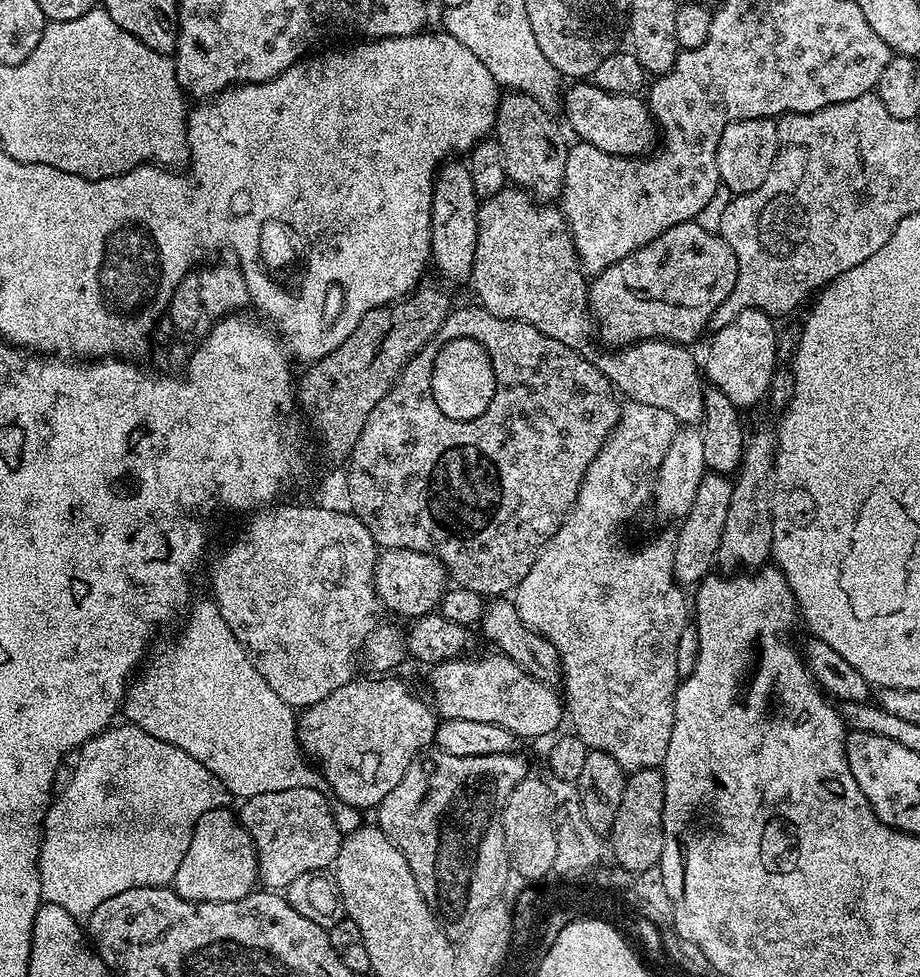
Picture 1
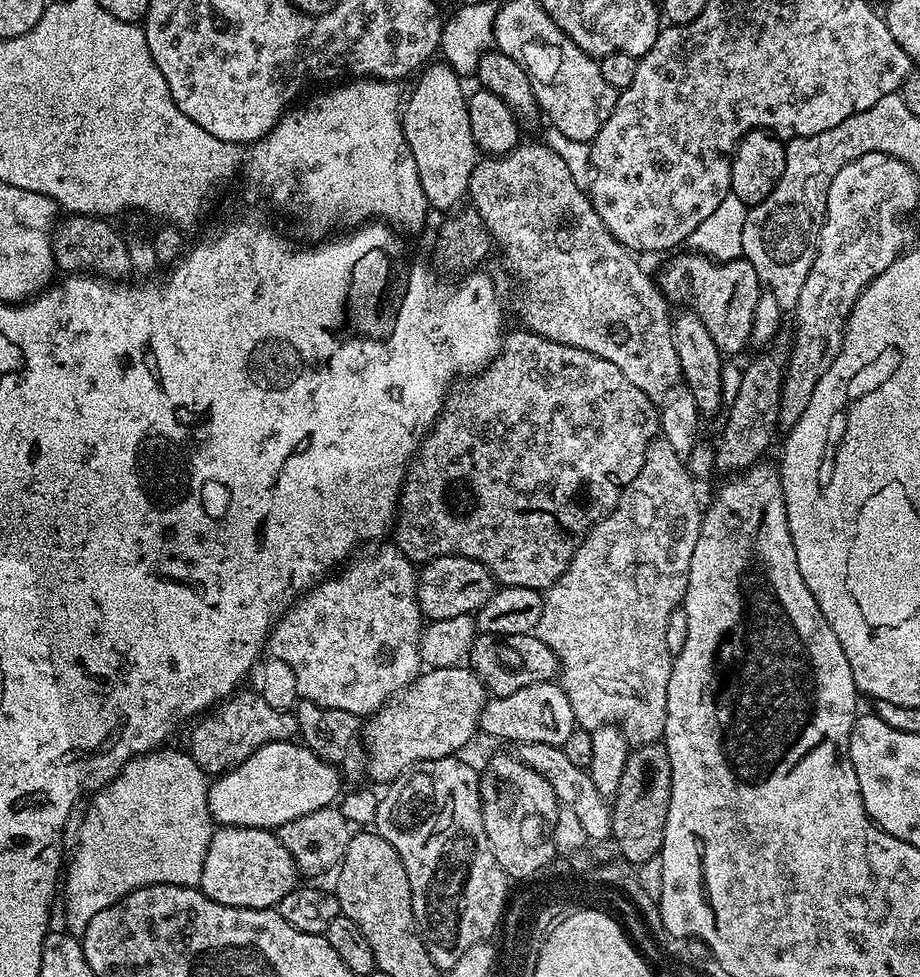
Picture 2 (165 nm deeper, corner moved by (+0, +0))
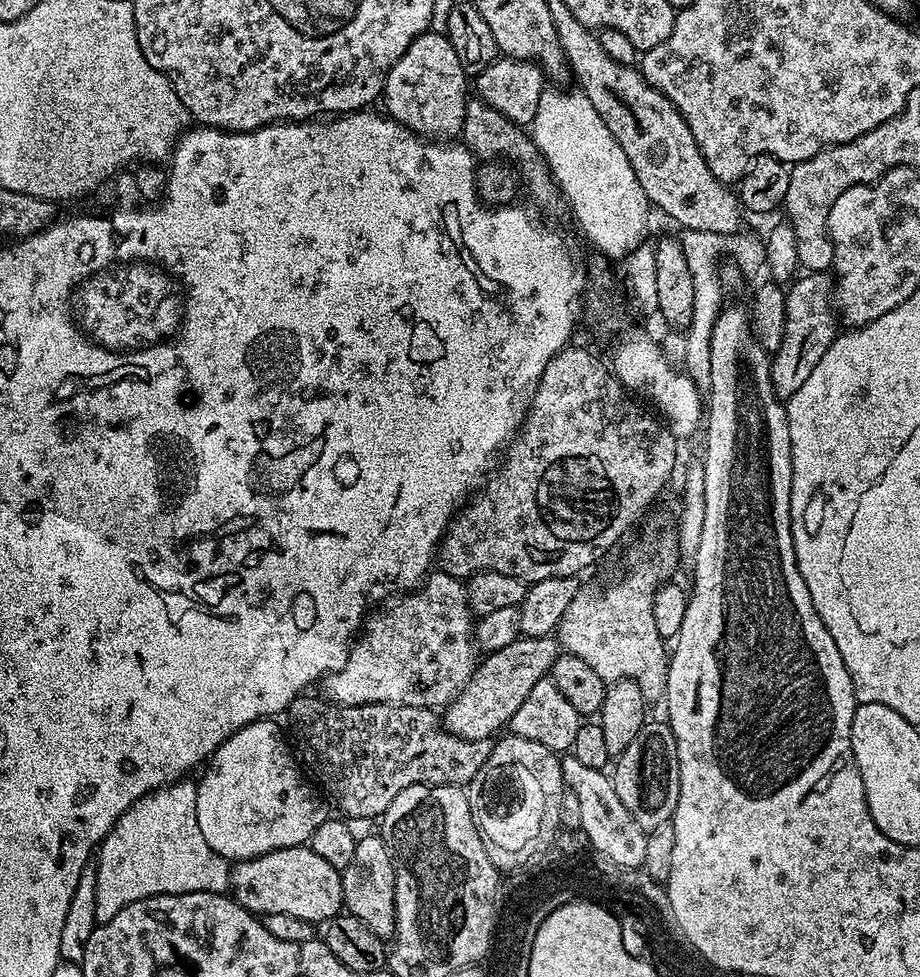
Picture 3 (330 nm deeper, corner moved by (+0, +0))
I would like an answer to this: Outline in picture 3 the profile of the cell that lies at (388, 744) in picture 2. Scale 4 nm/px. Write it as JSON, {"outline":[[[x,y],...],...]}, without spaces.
{"outline":[[[550,635],[520,636],[514,642],[510,642],[510,646],[502,646],[502,650],[487,653],[472,671],[468,685],[443,709],[442,723],[444,727],[458,738],[467,740],[487,740],[495,737],[501,731],[499,728],[503,724],[505,727],[514,718],[514,713],[518,710],[518,706],[522,706],[526,694],[530,694],[530,690],[534,690],[534,685],[551,673],[556,657],[561,655],[561,652],[557,637]]]}

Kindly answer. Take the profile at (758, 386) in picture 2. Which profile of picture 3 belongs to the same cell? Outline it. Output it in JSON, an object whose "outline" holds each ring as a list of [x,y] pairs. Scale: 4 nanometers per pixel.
{"outline":[[[808,272],[804,277],[793,279],[787,285],[786,330],[776,352],[771,353],[772,381],[777,396],[793,396],[802,387],[802,382],[810,378],[814,366],[830,350],[838,335],[838,316],[834,311],[834,280],[828,272]]]}

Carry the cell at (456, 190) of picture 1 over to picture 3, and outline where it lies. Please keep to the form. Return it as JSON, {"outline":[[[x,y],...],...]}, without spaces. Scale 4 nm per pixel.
{"outline":[[[435,30],[423,32],[406,46],[402,58],[388,71],[382,93],[382,104],[388,107],[387,115],[391,119],[406,125],[416,135],[436,142],[463,133],[469,99],[469,73],[464,71],[462,62],[458,62],[458,54],[454,54],[454,46],[450,46],[447,35]]]}

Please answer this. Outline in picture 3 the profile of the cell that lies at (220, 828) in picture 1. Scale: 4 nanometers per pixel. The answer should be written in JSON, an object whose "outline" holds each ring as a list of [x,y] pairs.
{"outline":[[[311,846],[283,848],[274,850],[270,854],[262,854],[253,860],[239,861],[230,872],[230,892],[246,911],[261,918],[270,914],[290,914],[294,918],[302,918],[306,922],[319,926],[330,917],[341,915],[344,908],[340,874],[341,869],[330,866],[326,858],[314,854]]]}

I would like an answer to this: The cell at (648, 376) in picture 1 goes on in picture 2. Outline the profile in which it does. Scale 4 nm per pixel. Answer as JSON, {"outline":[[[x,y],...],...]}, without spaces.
{"outline":[[[521,142],[505,156],[477,159],[470,174],[468,196],[471,207],[482,214],[482,222],[486,222],[498,252],[500,248],[509,274],[520,283],[516,308],[527,331],[614,362],[647,396],[664,398],[677,387],[681,374],[678,354],[674,354],[669,301],[657,281],[644,273],[643,266],[636,261],[639,259],[606,230],[587,191],[574,180],[569,167],[553,149],[544,142]]]}

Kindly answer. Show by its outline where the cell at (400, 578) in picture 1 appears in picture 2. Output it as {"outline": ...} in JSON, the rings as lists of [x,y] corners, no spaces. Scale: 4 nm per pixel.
{"outline":[[[439,556],[427,561],[416,578],[416,597],[421,617],[431,622],[475,614],[479,608],[486,606],[486,602],[490,602],[497,587],[496,579],[482,562],[465,556]]]}

